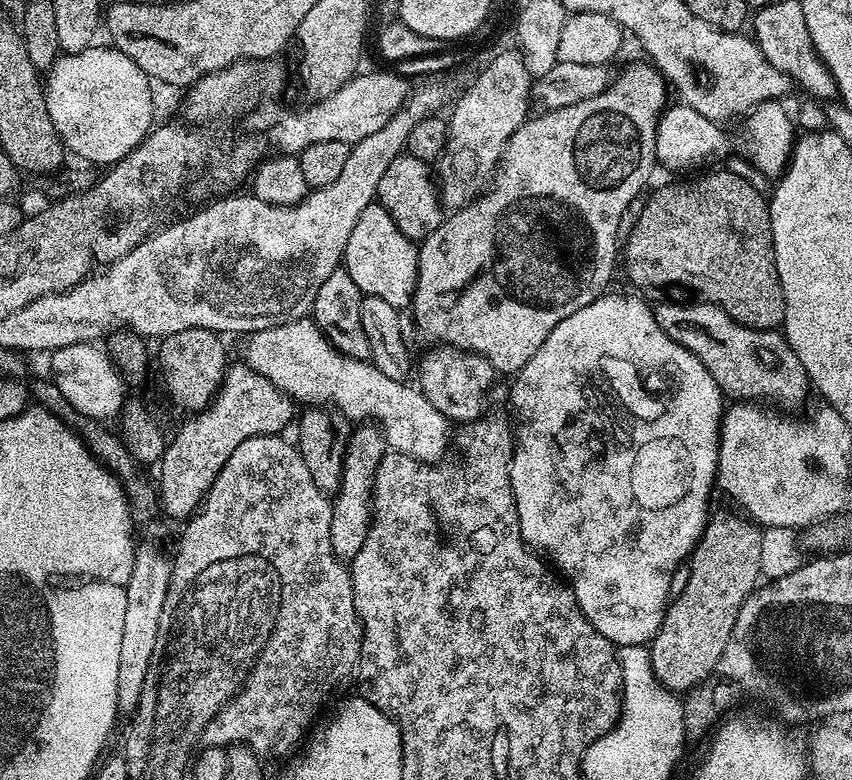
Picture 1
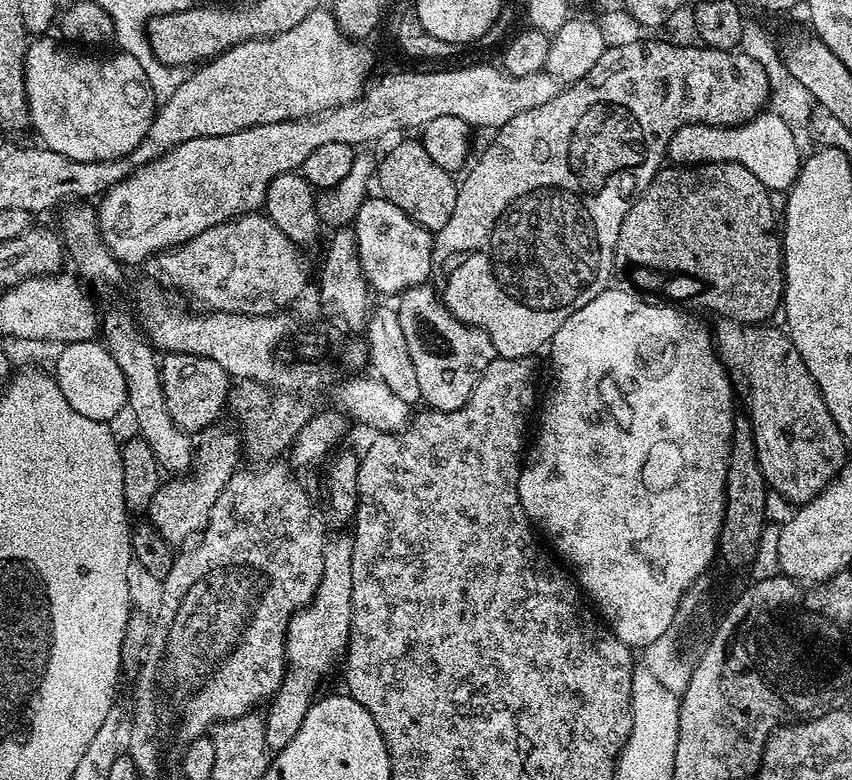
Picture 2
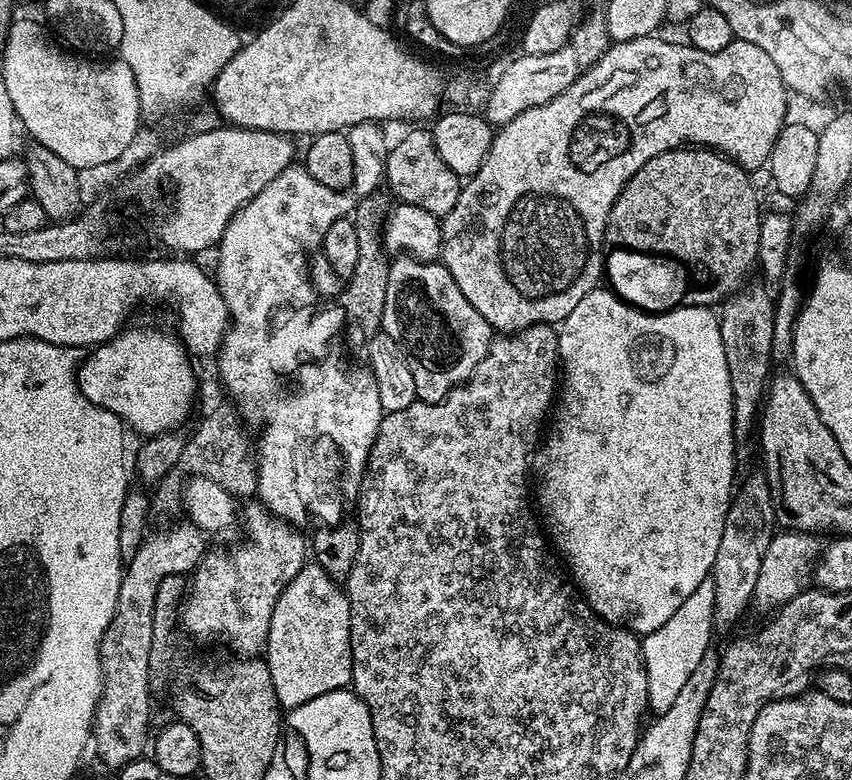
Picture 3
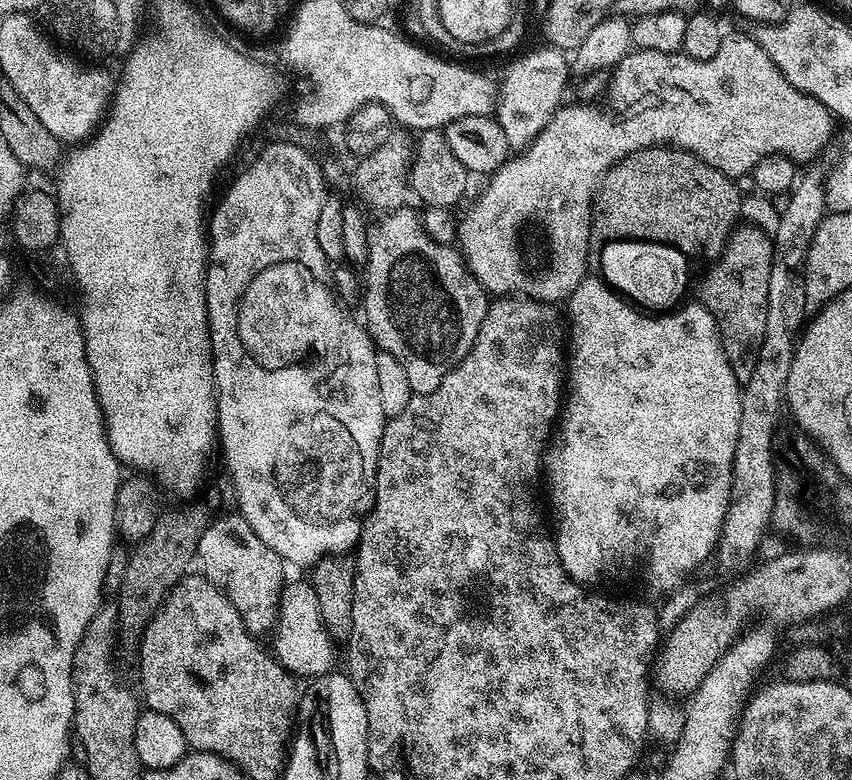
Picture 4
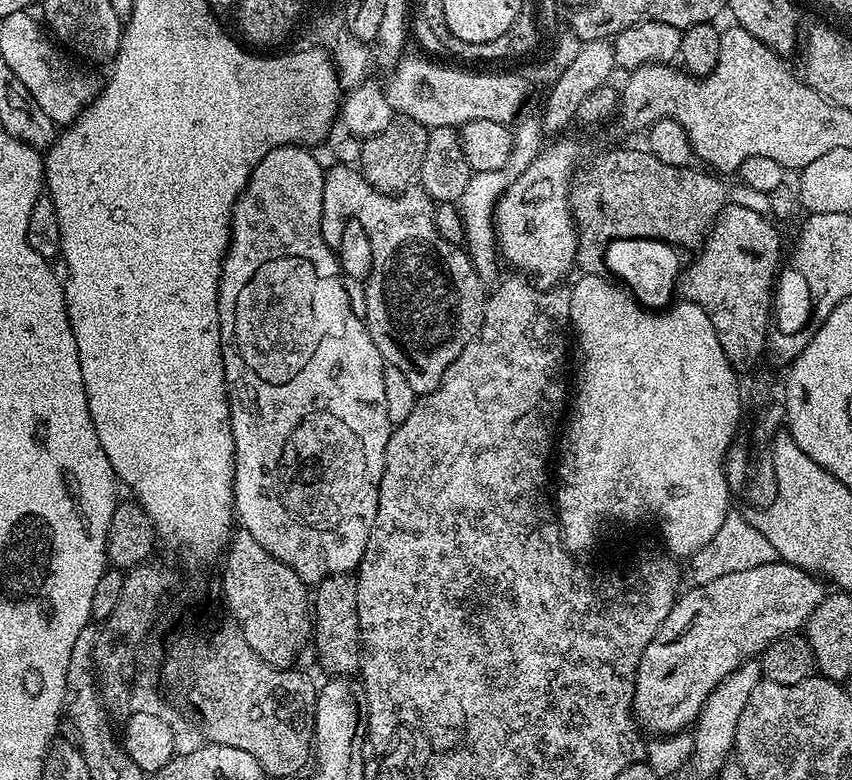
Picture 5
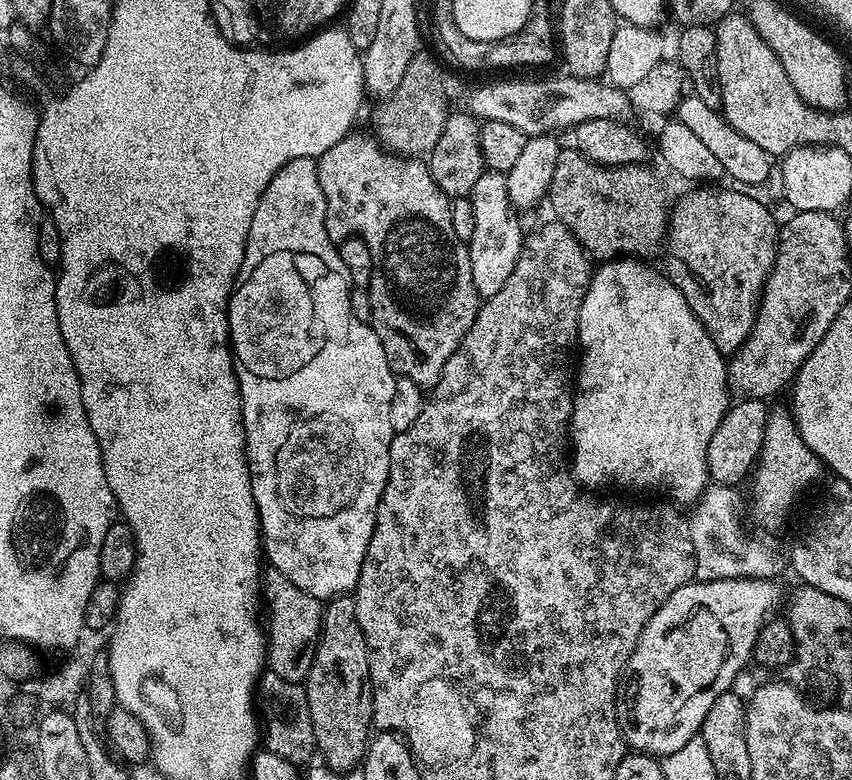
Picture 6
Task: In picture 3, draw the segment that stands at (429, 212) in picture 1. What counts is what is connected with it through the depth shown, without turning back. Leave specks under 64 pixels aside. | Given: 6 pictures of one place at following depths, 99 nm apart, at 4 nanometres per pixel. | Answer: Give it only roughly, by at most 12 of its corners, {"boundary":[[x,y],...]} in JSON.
{"boundary":[[427,127],[388,152],[387,191],[443,218],[462,187]]}

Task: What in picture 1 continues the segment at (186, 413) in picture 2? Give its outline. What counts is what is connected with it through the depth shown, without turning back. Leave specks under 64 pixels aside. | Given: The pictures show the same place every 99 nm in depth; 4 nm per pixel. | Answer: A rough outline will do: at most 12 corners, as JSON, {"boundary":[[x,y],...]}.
{"boundary":[[219,335],[159,341],[168,396],[195,414],[216,397],[230,359]]}

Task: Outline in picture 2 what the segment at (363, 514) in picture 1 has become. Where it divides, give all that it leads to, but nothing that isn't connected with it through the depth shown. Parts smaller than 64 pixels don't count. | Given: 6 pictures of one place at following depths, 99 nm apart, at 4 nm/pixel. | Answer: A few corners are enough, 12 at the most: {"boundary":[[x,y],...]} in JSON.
{"boundary":[[329,535],[318,590],[288,620],[264,712],[271,753],[294,738],[347,651],[351,535]]}

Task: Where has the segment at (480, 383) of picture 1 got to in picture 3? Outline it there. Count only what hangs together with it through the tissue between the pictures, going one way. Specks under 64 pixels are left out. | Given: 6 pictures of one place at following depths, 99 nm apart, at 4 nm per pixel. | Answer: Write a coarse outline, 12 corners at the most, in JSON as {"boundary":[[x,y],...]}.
{"boundary":[[397,255],[381,329],[417,400],[474,374],[494,329],[442,262]]}

